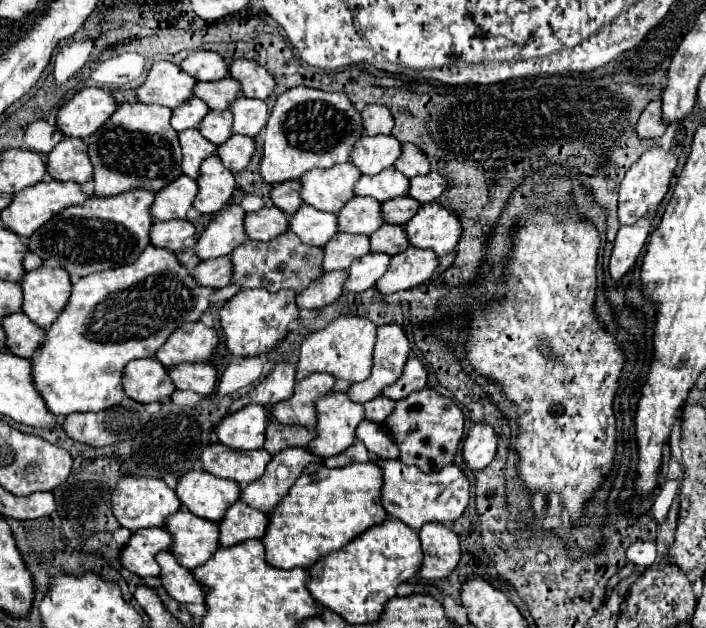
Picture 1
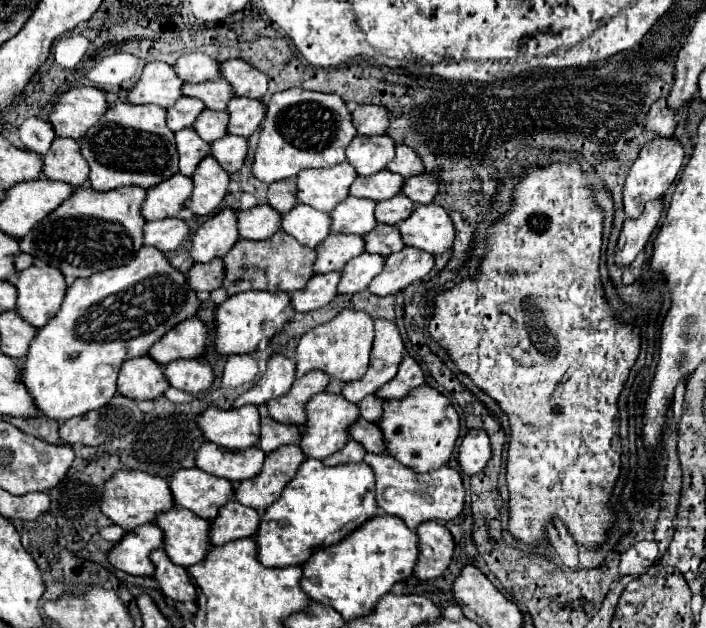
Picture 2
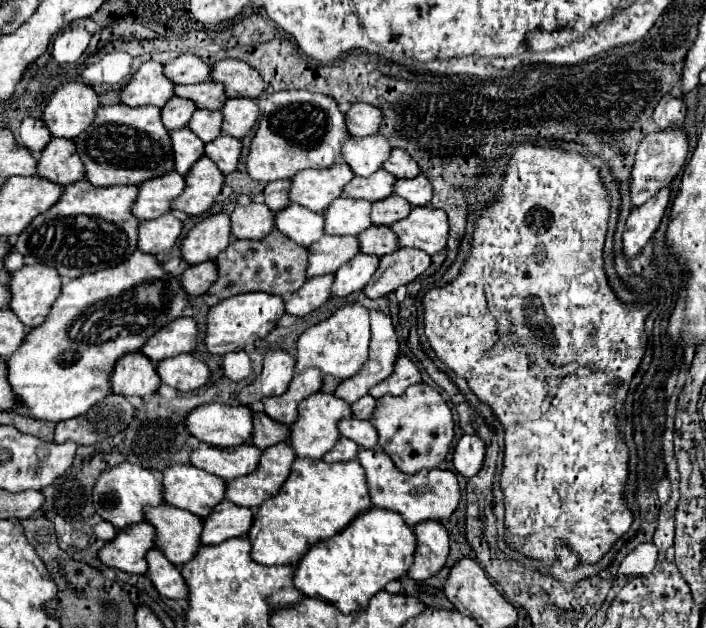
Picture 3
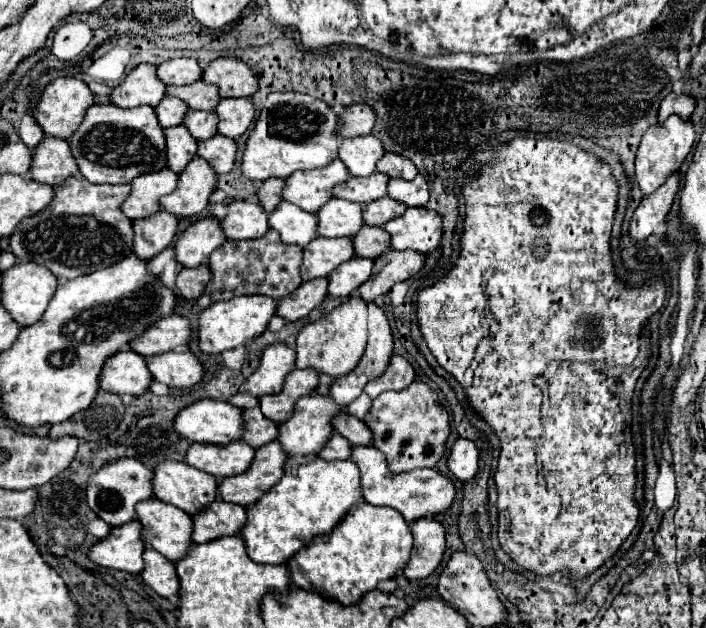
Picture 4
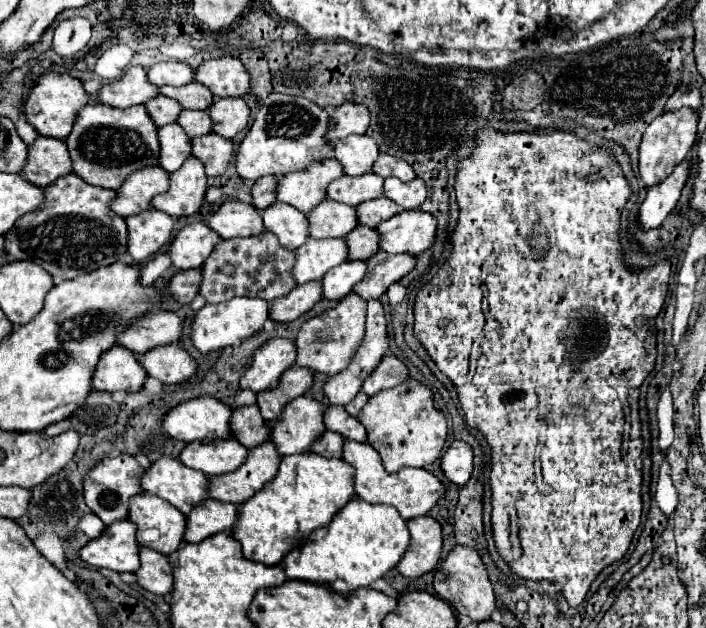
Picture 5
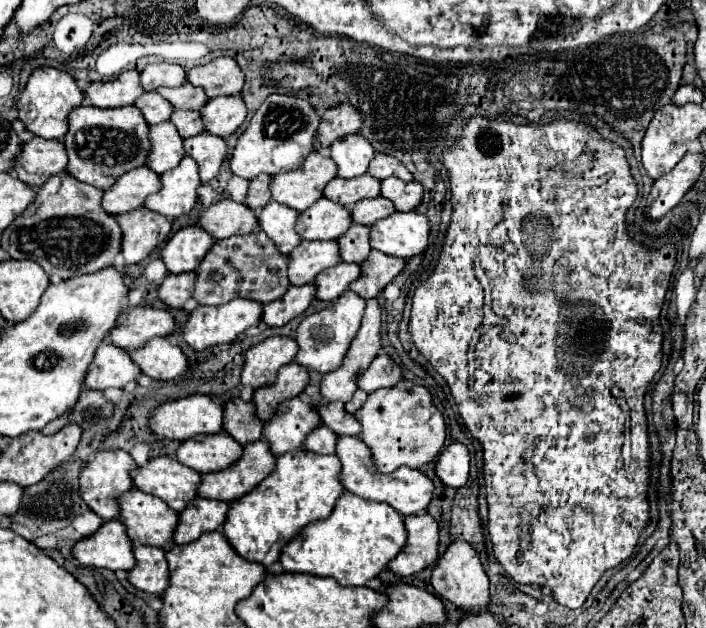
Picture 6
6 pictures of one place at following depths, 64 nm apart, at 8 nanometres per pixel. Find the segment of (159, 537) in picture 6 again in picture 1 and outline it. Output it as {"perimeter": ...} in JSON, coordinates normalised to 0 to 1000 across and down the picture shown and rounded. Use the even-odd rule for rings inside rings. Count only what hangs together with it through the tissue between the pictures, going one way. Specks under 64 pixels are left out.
{"perimeter":[[[266,809],[238,822],[232,841],[244,854],[241,882],[261,901],[278,904],[309,876],[309,834],[280,825]]]}

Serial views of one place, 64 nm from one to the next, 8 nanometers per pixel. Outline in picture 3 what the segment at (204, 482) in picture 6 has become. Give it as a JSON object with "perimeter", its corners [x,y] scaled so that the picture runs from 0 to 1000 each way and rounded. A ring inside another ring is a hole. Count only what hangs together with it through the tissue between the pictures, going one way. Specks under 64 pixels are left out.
{"perimeter":[[[405,704],[377,713],[360,752],[320,768],[320,796],[365,812],[365,806],[402,771],[416,732],[419,723]]]}

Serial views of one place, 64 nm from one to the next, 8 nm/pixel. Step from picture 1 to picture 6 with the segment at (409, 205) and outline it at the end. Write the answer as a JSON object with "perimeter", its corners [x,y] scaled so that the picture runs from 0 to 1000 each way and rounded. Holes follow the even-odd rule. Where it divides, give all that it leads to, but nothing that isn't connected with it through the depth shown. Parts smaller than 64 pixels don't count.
{"perimeter":[[[541,312],[535,315],[524,315],[524,318],[510,318],[499,328],[496,334],[496,344],[504,357],[513,357],[513,360],[527,360],[533,350],[538,347],[547,347],[558,338],[558,325]]]}

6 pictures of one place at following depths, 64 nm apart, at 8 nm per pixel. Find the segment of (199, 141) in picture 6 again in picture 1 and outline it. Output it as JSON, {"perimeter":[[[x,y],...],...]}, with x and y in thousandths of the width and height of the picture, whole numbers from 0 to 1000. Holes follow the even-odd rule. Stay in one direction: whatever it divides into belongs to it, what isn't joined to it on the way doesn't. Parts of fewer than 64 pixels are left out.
{"perimeter":[[[329,213],[317,229],[306,236],[306,248],[314,255],[314,261],[326,274],[340,274],[351,264],[357,245],[360,245],[360,223],[351,217]]]}

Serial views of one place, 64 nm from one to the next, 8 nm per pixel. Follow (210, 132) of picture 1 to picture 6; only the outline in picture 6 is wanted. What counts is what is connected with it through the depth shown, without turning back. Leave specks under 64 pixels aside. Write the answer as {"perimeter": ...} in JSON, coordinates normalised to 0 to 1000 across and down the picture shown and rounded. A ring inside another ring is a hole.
{"perimeter":[[[246,175],[241,185],[241,194],[249,201],[258,220],[269,220],[289,210],[289,194],[283,182],[275,175]]]}

